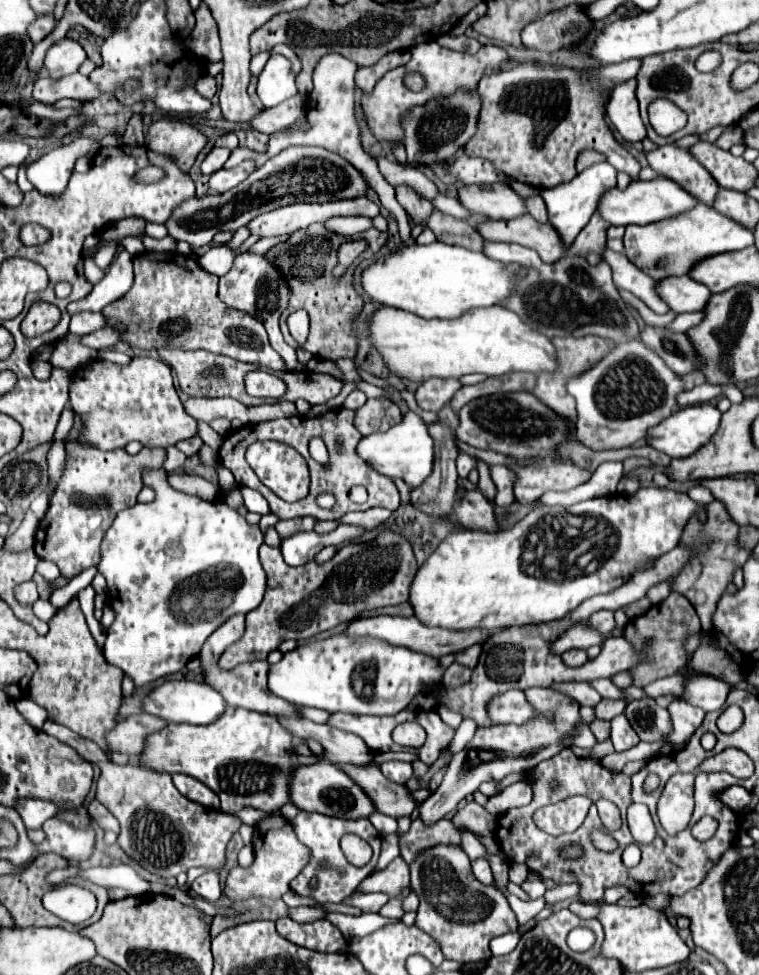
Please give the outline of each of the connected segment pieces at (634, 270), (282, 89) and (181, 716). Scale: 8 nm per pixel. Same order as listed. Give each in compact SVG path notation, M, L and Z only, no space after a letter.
M605 246L603 258L613 270L613 282L617 288L629 290L657 314L667 314L671 310L665 304L665 300L657 296L657 280L651 280L651 276L645 276L645 272L641 272L633 262L629 262L625 254L617 254Z
M271 54L269 62L265 64L259 76L257 94L265 108L273 108L297 94L295 74L291 72L291 62L285 56Z
M169 680L155 688L145 698L145 712L165 718L167 722L185 722L185 724L211 724L225 712L225 698L209 684L189 682L189 680Z

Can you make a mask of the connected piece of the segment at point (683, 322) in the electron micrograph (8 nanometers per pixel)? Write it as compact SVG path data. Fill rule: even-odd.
M703 312L679 314L679 316L669 324L669 328L675 330L675 332L689 332L689 330L695 328L697 324L701 324L701 320L703 320Z

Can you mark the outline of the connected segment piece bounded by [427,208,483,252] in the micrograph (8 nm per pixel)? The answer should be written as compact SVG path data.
M433 208L431 216L427 218L427 226L435 232L439 242L449 242L475 252L481 252L483 248L483 238L473 226L461 220L453 220L451 216L439 212L437 208Z

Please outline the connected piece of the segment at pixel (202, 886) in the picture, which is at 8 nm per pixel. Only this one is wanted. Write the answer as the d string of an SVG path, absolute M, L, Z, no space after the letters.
M205 872L203 876L195 878L191 882L191 892L201 896L203 900L209 900L209 902L217 902L219 896L221 896L221 886L219 886L219 876L215 872Z

